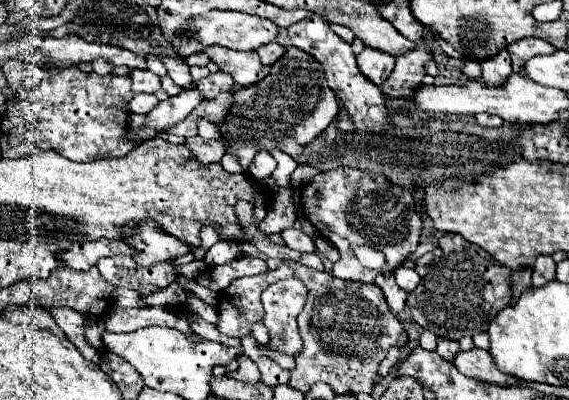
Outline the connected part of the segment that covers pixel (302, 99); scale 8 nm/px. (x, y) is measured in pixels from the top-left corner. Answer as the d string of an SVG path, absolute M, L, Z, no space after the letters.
M298 47L286 49L260 83L240 87L232 97L236 103L228 107L228 115L218 129L226 145L226 153L230 153L244 171L248 171L258 151L274 153L278 149L278 141L284 137L294 137L300 145L310 143L314 135L320 135L320 131L328 127L340 109L334 91L326 83L322 63Z

